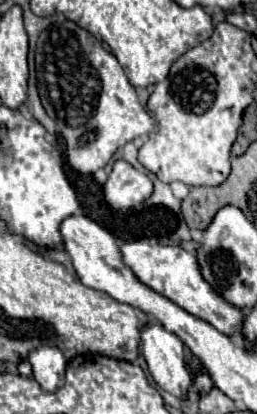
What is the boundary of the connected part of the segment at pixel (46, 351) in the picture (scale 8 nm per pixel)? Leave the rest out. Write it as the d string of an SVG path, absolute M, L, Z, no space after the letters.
M40 345L30 351L28 363L32 365L32 375L44 391L56 391L62 385L66 357L58 347Z

